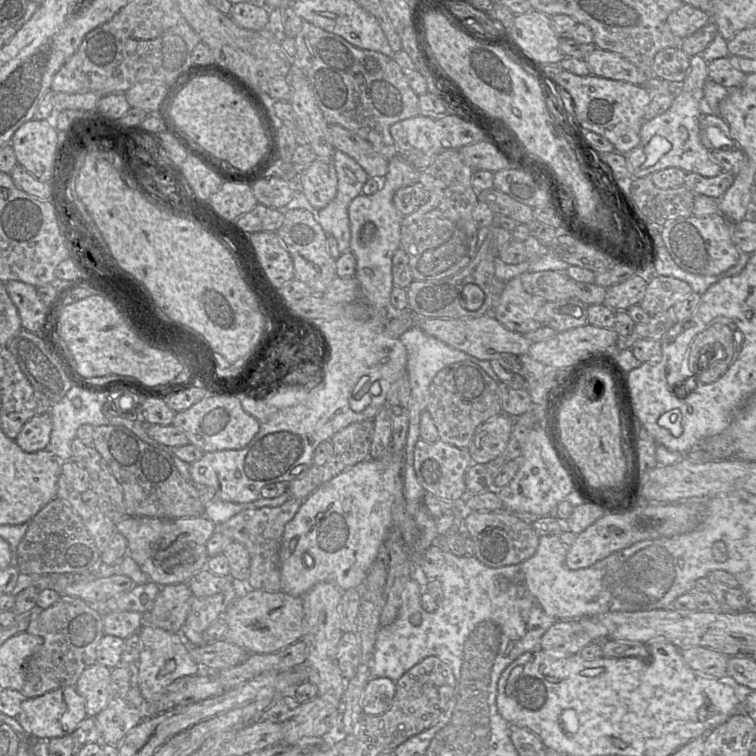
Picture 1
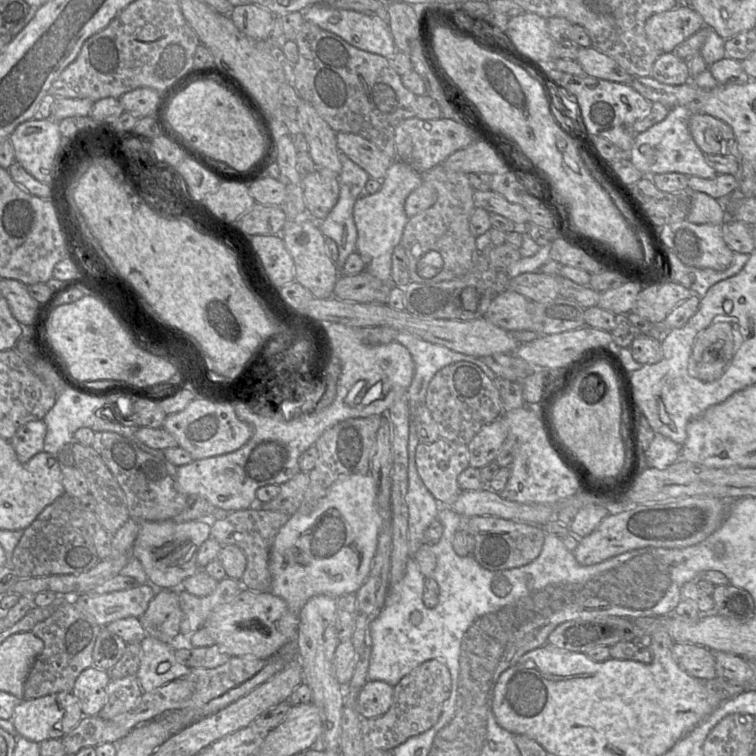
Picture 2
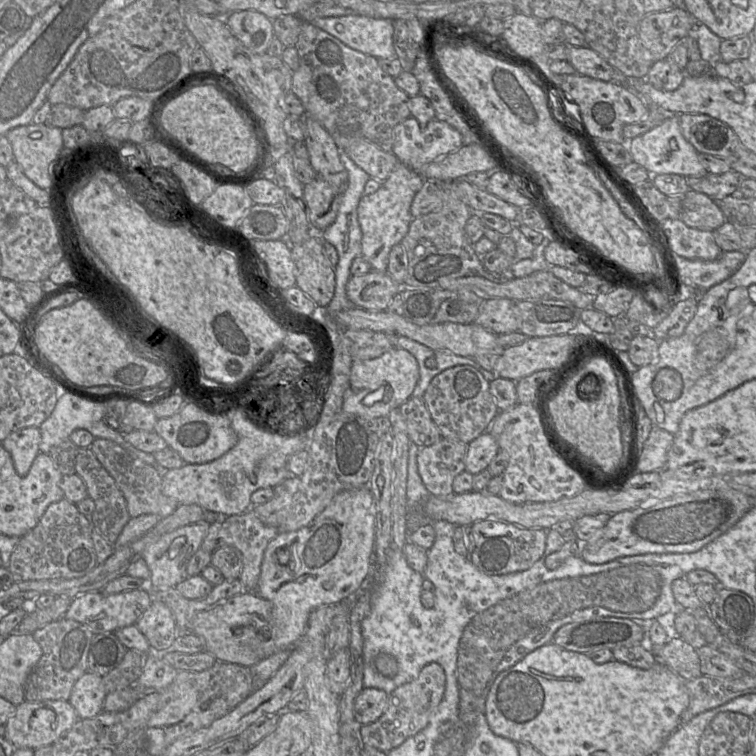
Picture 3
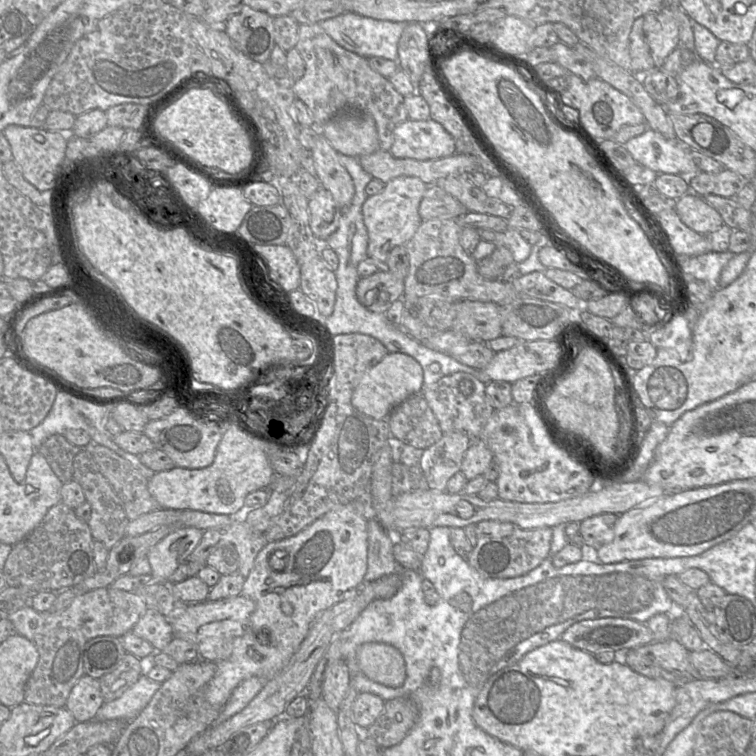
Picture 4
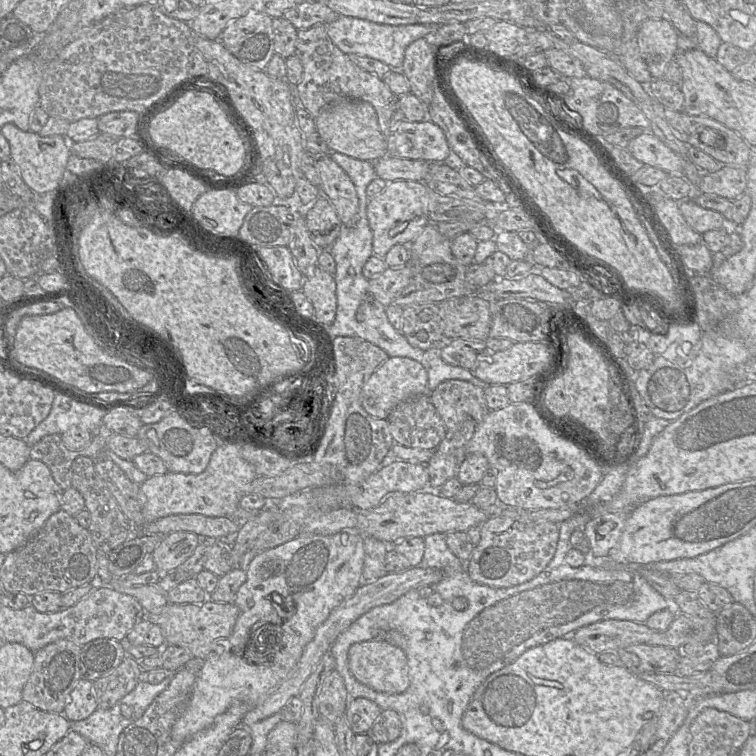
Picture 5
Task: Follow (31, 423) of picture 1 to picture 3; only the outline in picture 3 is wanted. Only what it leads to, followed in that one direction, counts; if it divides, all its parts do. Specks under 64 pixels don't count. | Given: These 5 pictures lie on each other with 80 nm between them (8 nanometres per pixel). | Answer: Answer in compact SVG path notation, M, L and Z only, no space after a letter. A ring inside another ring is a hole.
M25 427L11 432L1 445L10 454L15 471L25 476L40 453L41 434L38 427Z

